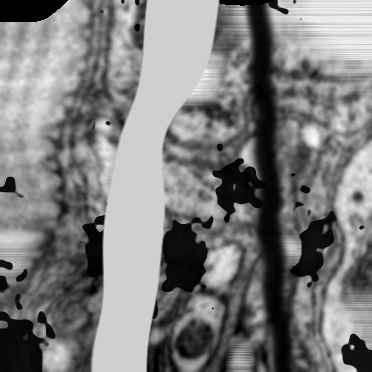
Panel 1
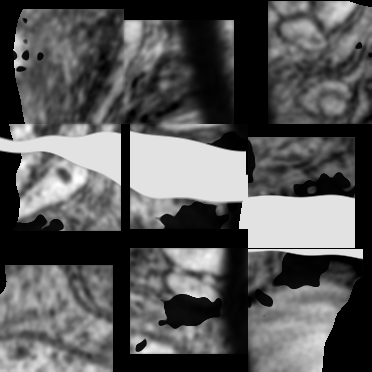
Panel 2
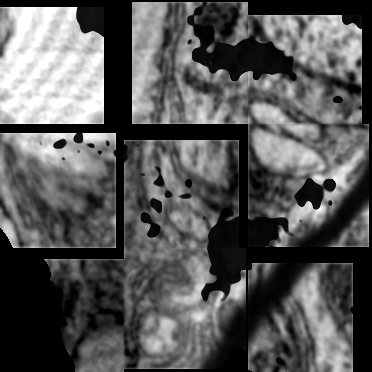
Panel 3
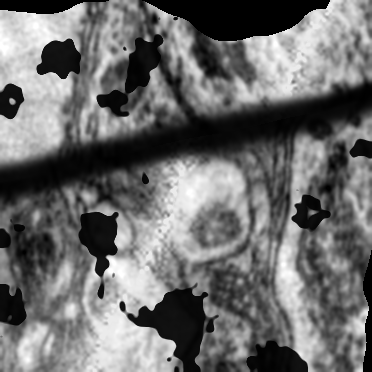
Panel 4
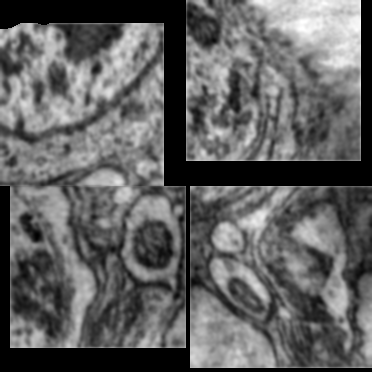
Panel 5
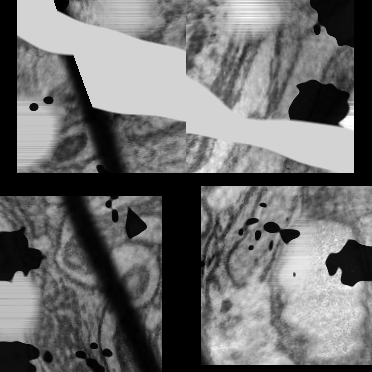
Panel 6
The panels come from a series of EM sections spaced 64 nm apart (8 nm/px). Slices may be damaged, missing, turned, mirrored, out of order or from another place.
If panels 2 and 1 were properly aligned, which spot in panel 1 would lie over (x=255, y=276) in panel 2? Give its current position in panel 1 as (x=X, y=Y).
(x=72, y=208)

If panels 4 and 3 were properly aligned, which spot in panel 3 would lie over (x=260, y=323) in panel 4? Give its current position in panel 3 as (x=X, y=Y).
(x=284, y=317)

